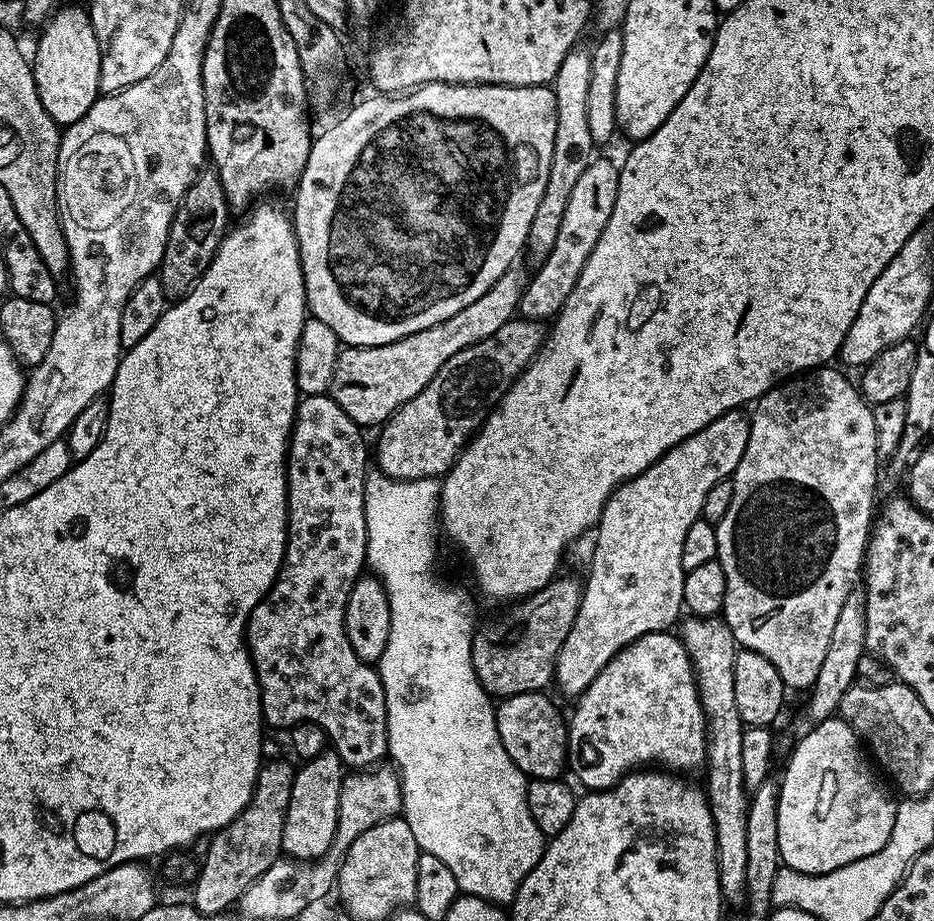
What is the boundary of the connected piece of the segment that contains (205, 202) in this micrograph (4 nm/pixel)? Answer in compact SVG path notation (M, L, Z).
M214 170L201 171L190 190L186 190L172 219L170 234L166 238L164 261L159 266L158 275L162 290L168 297L186 296L196 285L230 227L228 212L230 213L230 205L224 197L220 176Z

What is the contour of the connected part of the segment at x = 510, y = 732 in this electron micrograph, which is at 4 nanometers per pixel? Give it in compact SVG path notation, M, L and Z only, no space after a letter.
M543 691L539 692L526 692L520 693L517 696L508 696L501 699L499 703L495 705L496 709L496 725L498 726L498 734L502 738L502 746L506 746L506 754L510 754L510 758L516 765L518 765L522 771L524 771L525 777L533 780L554 780L561 775L560 771L565 771L566 768L566 757L568 755L568 729L566 727L565 717L560 717L558 709L552 705L552 700Z

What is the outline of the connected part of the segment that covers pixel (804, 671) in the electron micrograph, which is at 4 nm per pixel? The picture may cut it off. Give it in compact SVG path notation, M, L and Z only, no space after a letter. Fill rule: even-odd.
M821 366L802 372L777 383L766 395L755 401L750 412L752 425L750 426L750 442L746 442L746 454L742 454L742 462L738 462L736 471L730 479L734 486L734 498L730 502L730 510L726 510L726 518L722 518L716 525L718 550L716 555L726 574L726 598L722 609L722 619L730 626L737 645L749 652L762 654L774 670L782 678L785 689L804 688L811 689L818 678L818 670L826 658L826 646L830 646L830 637L837 622L838 614L842 611L842 602L854 590L855 582L862 572L862 565L866 559L870 533L874 527L874 508L872 503L878 500L876 478L882 467L879 460L880 444L876 441L876 416L873 405L868 404L861 396L859 387L852 384L839 372L839 367Z

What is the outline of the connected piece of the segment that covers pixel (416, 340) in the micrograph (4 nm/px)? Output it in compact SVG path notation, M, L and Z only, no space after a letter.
M520 266L510 267L506 270L506 274L502 274L502 278L498 278L498 282L494 282L494 286L490 290L486 290L486 294L482 294L482 298L470 302L470 306L466 306L466 310L458 310L458 314L454 314L454 318L446 318L446 322L426 326L426 330L418 330L406 338L382 346L373 348L341 347L330 389L332 400L338 402L338 406L342 410L346 410L346 414L350 414L350 418L355 424L361 426L383 425L384 421L390 419L400 407L406 402L410 402L410 398L414 398L414 394L422 391L426 382L430 382L430 378L434 378L434 374L438 374L438 370L442 370L442 366L446 362L450 362L450 358L454 358L454 354L458 354L458 350L466 350L466 346L474 346L474 342L482 342L482 338L490 338L490 334L495 334L500 327L506 326L506 322L513 320L520 307L520 296L524 292L525 283L526 272L524 276Z

